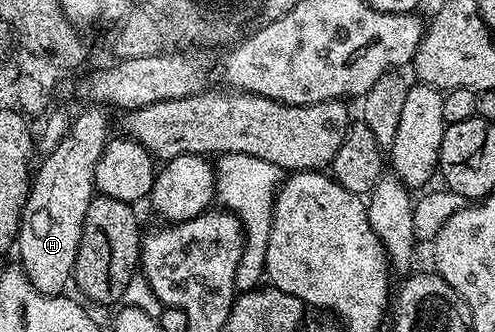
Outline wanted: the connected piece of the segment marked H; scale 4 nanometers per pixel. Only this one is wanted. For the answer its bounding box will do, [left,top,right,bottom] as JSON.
[17,106,109,295]

